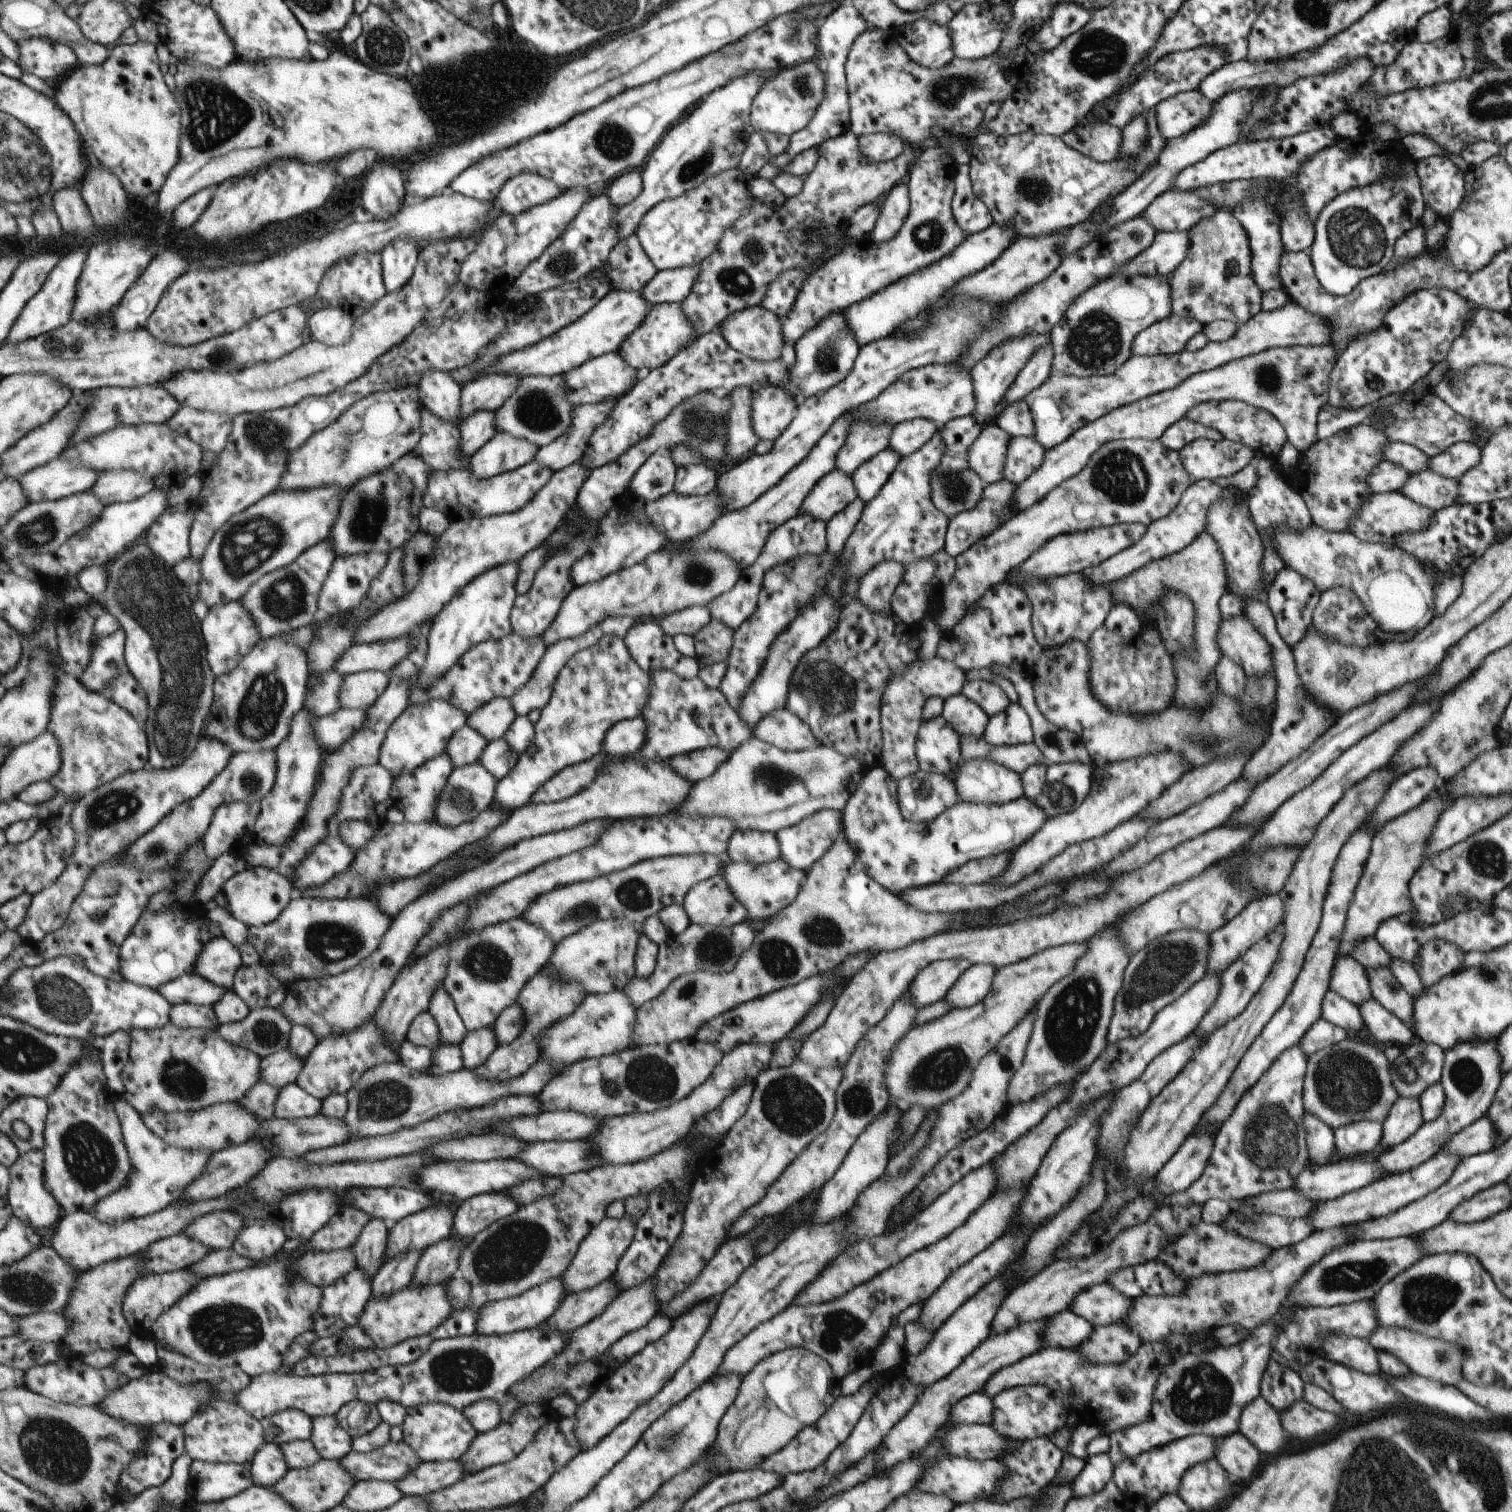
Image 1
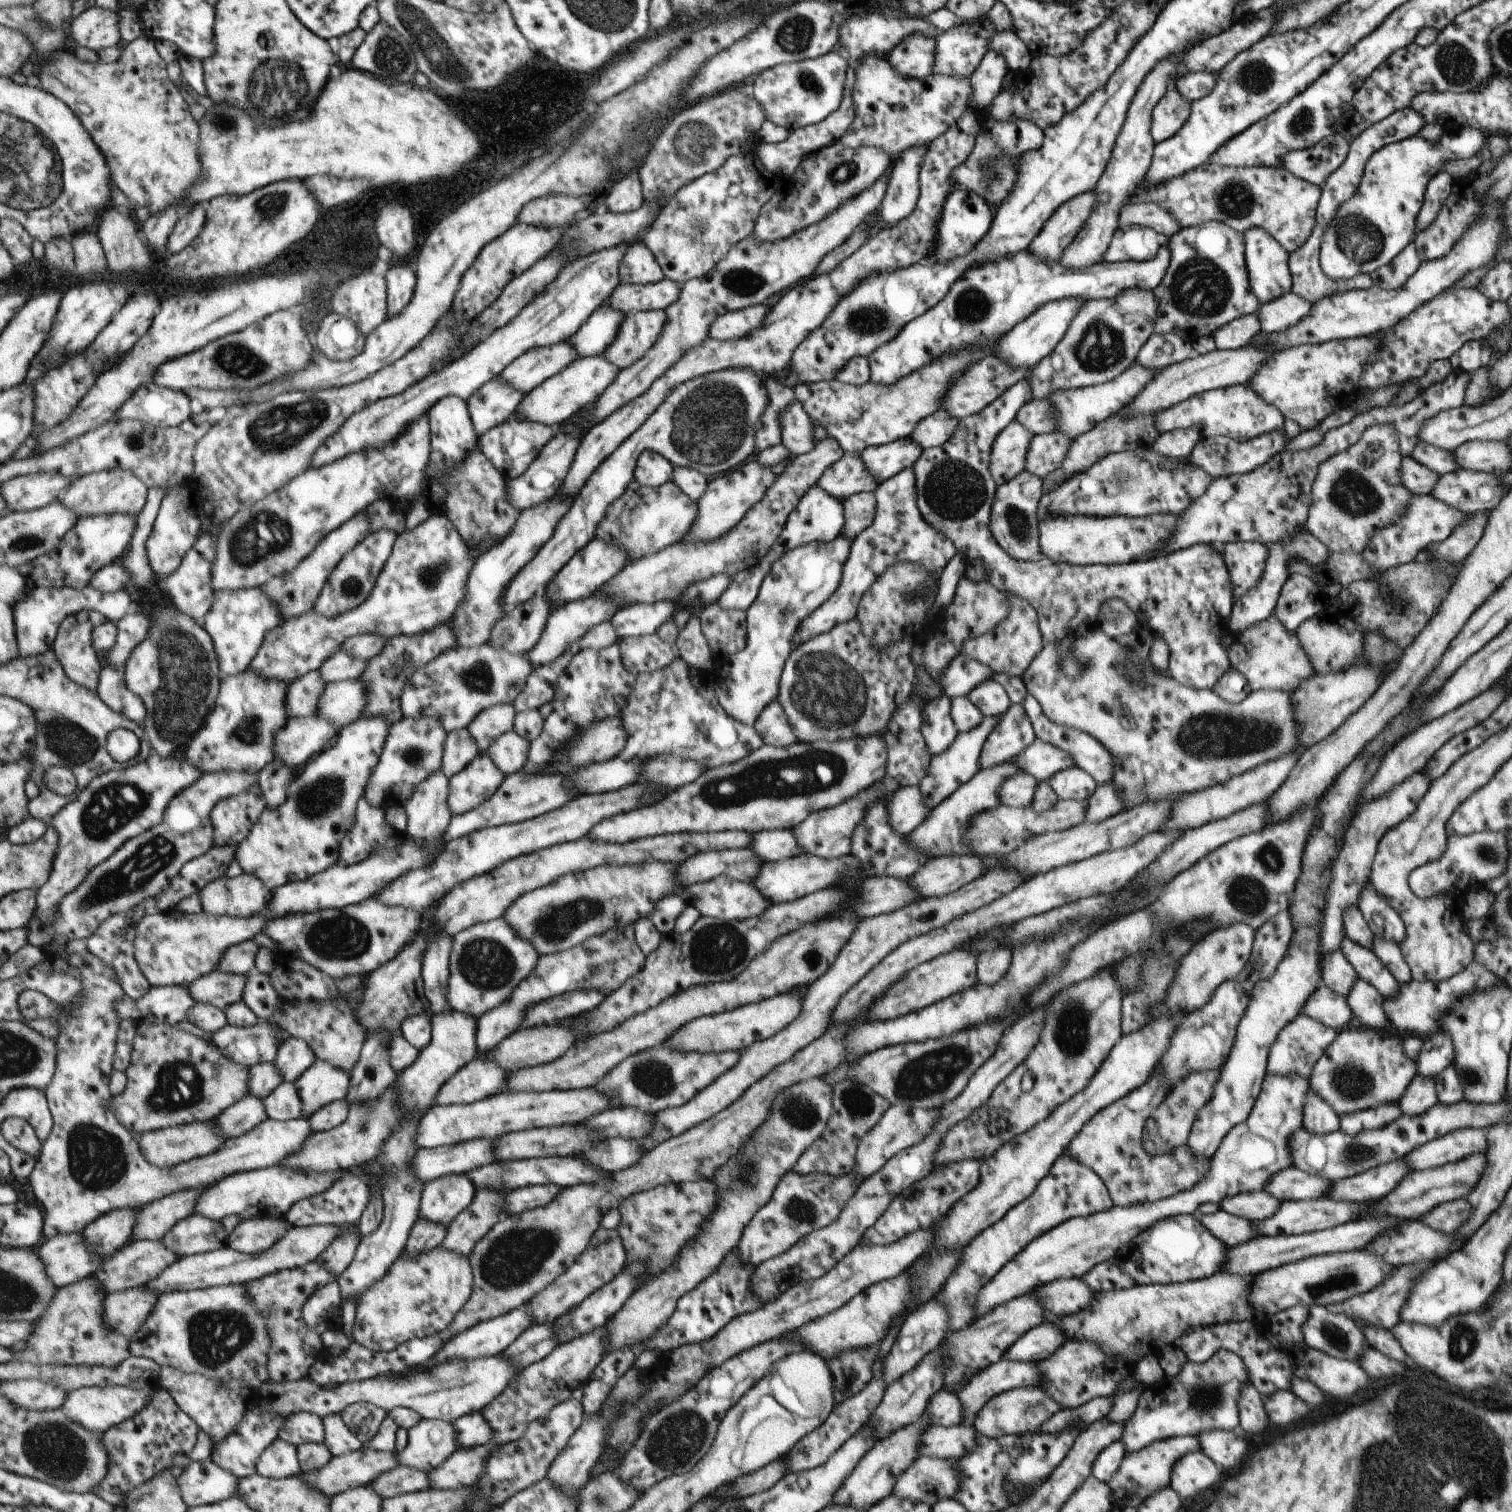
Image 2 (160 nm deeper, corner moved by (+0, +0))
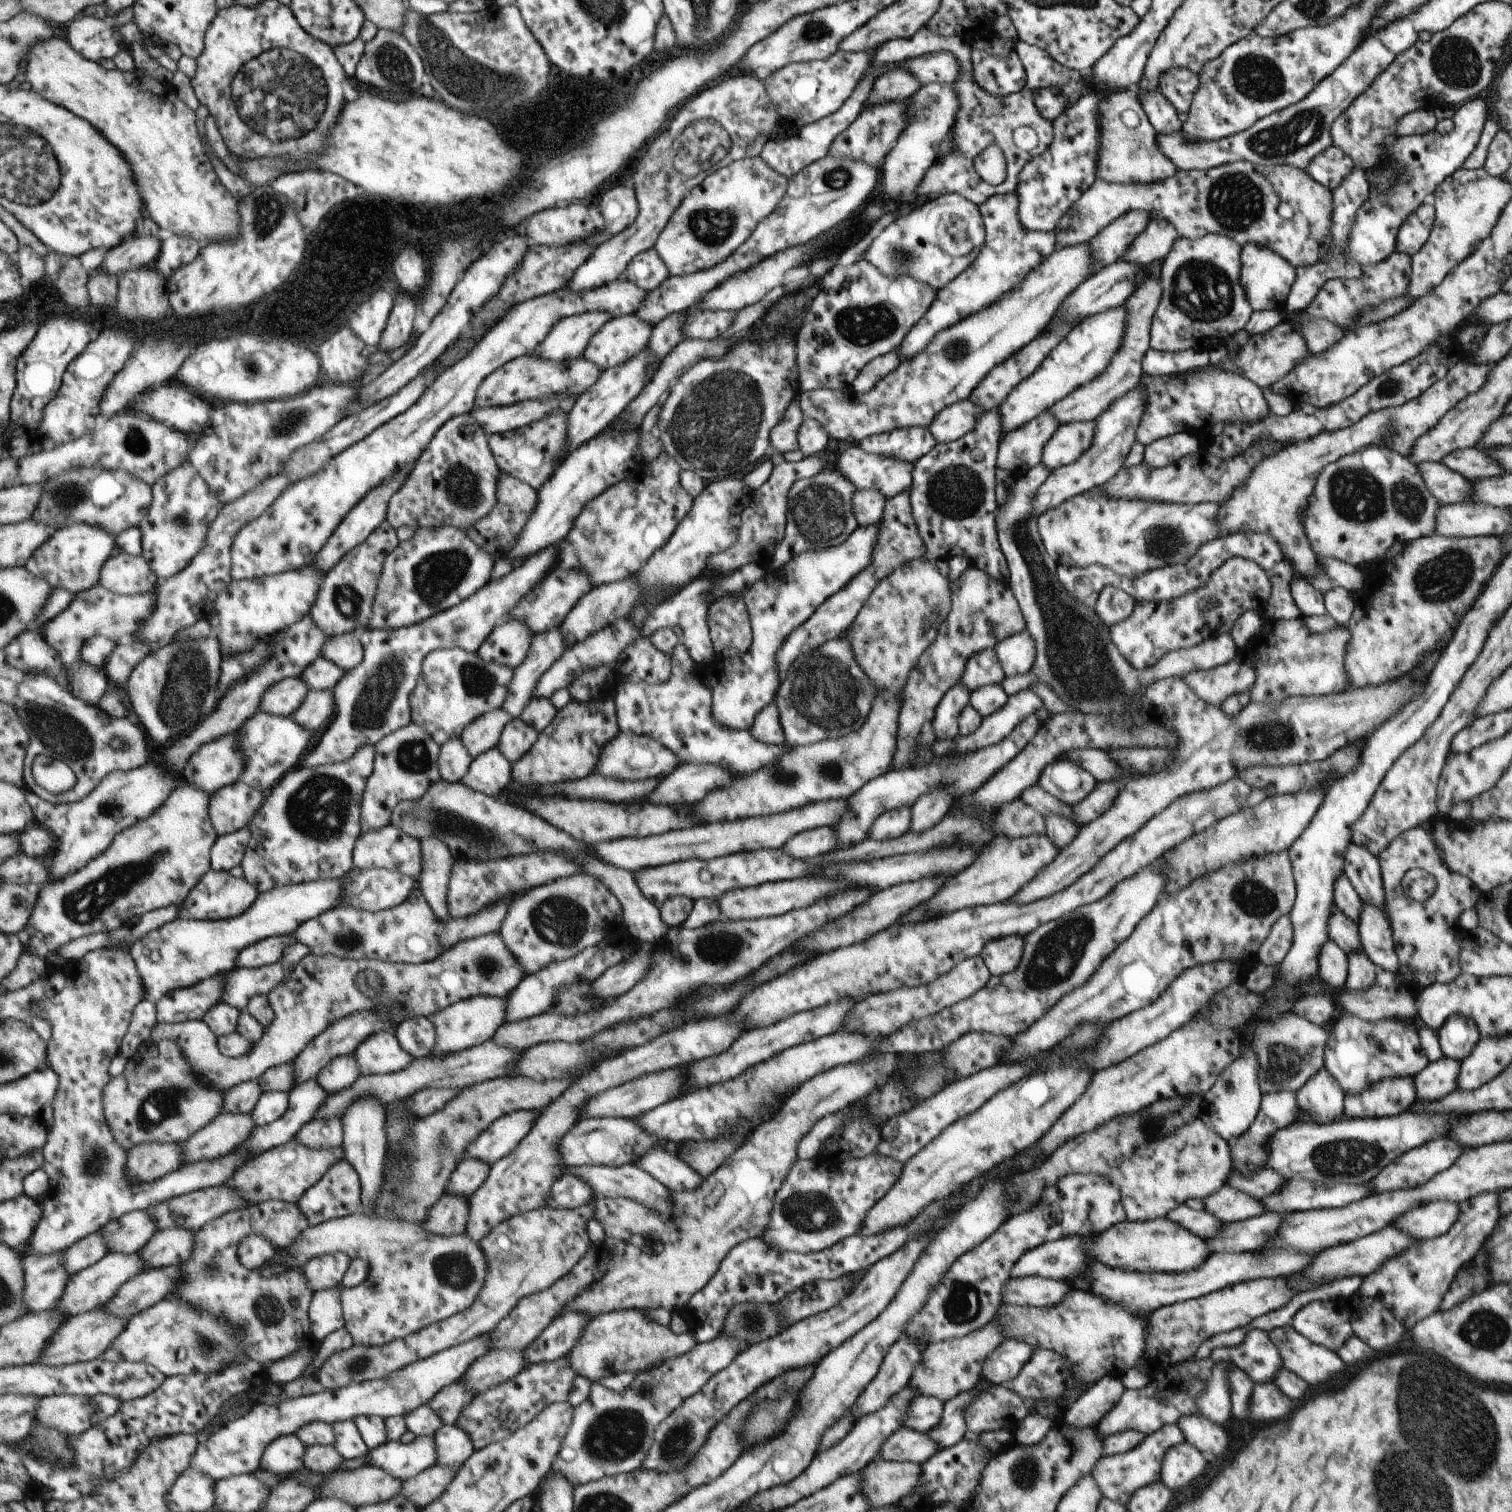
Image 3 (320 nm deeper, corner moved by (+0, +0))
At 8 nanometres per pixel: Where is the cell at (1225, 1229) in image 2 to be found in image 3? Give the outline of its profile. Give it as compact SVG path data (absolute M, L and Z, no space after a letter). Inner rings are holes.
M1183 1204L1169 1210L1164 1218L1171 1220L1175 1225L1179 1224L1183 1230L1193 1232L1195 1236L1199 1236L1203 1240L1213 1238L1213 1234L1219 1232L1219 1228L1223 1226L1223 1224L1219 1224L1221 1220L1215 1220L1205 1210L1191 1210Z

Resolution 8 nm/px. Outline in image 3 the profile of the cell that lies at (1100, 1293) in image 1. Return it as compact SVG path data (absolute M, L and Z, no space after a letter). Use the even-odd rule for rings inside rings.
M1037 1276L1010 1277L1001 1288L1001 1301L1013 1306L1055 1306L1055 1304L1060 1304L1063 1296L1067 1296L1069 1288L1063 1282L1037 1278Z

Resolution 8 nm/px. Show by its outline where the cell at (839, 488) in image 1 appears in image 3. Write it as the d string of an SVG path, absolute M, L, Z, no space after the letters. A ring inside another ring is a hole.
M844 445L835 448L832 467L845 476L855 490L877 490L881 496L891 498L903 490L908 490L911 485L911 462L903 462L897 458L887 458L887 456L877 456L877 454L863 452L858 447Z

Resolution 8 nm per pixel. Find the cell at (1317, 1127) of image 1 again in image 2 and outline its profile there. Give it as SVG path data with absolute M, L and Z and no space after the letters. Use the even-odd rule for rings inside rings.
M1307 1089L1302 1106L1302 1126L1309 1132L1325 1134L1340 1128L1340 1117L1313 1089Z

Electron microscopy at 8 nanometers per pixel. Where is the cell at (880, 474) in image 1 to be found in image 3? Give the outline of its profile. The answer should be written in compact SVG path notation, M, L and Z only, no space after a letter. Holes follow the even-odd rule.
M919 426L869 436L857 444L863 452L897 458L897 460L911 462L911 464L929 452L933 446L936 446L936 442L929 434L927 427Z

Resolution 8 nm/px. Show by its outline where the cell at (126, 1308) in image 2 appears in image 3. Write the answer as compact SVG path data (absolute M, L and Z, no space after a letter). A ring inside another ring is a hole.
M102 1307L78 1316L71 1316L59 1328L57 1336L53 1336L53 1340L49 1340L49 1346L45 1348L45 1352L41 1356L41 1363L48 1366L66 1366L101 1359L101 1356L111 1348L111 1344L115 1344L119 1334L127 1328L127 1324L129 1324L129 1318L119 1318Z

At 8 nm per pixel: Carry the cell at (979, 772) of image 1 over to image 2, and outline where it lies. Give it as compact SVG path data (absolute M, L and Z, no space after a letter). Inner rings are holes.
M1017 773L1001 785L1000 802L1010 807L1031 807L1038 780L1027 773Z

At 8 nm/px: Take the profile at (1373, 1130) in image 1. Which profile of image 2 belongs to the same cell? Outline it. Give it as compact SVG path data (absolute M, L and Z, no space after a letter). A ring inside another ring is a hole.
M1385 1103L1358 1111L1341 1113L1339 1130L1353 1136L1359 1131L1375 1130L1388 1125L1392 1120L1401 1116L1397 1103Z

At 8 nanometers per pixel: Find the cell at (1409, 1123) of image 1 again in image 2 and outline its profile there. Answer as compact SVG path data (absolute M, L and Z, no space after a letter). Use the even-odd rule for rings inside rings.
M1415 1075L1398 1100L1403 1115L1417 1116L1427 1112L1438 1102L1433 1077Z

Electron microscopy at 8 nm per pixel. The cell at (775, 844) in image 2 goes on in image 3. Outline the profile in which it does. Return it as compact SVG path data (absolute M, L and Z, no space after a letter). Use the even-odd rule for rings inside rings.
M815 828L815 830L807 830L801 832L797 836L793 836L789 842L785 842L783 852L791 854L793 858L813 858L817 854L825 854L829 850L834 850L837 846L835 842L835 834L833 830L829 832L829 828Z

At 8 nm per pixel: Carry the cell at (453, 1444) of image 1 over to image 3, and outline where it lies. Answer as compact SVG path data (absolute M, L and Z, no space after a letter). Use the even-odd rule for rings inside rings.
M419 1436L415 1442L388 1441L371 1449L369 1462L387 1474L407 1481L437 1465L439 1450L435 1436Z

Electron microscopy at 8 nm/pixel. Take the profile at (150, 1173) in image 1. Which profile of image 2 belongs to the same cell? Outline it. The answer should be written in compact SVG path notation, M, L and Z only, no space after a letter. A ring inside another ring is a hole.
M119 1208L99 1216L85 1228L83 1236L89 1248L99 1256L111 1256L132 1240L132 1230L141 1208Z

